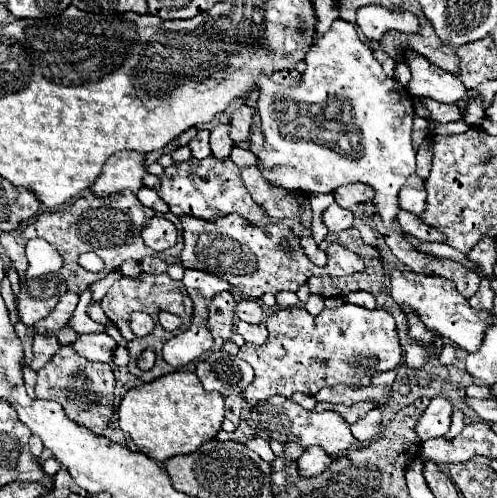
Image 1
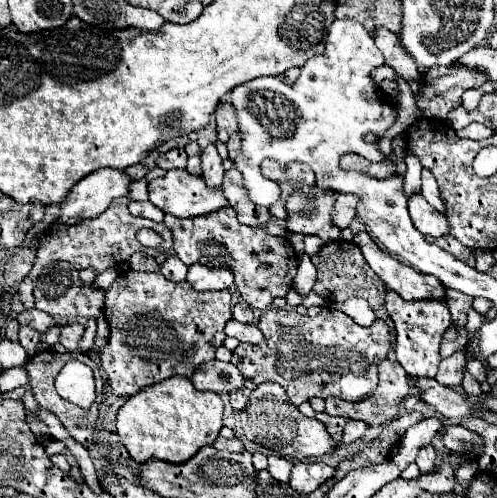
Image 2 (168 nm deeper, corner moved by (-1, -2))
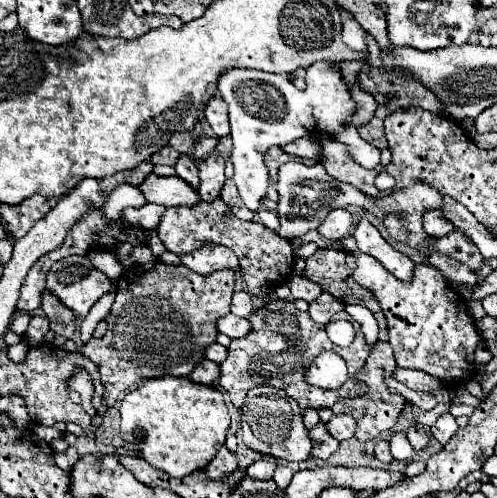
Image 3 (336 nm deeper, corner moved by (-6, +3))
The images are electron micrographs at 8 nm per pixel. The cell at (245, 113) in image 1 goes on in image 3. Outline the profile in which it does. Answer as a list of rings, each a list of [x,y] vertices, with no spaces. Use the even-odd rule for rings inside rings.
[[[213,97],[205,107],[205,117],[209,125],[213,127],[217,137],[229,135],[229,115],[227,115],[227,103],[223,97]]]

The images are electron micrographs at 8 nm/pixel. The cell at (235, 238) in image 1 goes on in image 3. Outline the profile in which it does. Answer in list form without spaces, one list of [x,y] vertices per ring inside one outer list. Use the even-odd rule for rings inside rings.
[[[219,197],[211,203],[201,201],[193,207],[167,209],[157,227],[157,235],[167,247],[167,251],[173,251],[177,255],[191,253],[199,249],[203,243],[217,243],[231,249],[239,257],[247,291],[255,297],[261,297],[263,301],[271,299],[271,293],[265,291],[267,287],[275,289],[277,285],[287,283],[291,277],[291,265],[295,257],[291,242],[269,231],[261,223],[237,219],[235,213]]]

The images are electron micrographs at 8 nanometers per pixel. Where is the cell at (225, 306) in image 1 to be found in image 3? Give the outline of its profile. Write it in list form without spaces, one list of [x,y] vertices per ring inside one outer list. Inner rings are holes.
[[[153,261],[153,263],[147,263],[147,265],[133,265],[131,269],[127,269],[123,273],[123,277],[117,281],[117,293],[115,293],[115,303],[111,307],[111,313],[107,315],[107,323],[109,323],[109,329],[107,333],[101,337],[101,339],[95,339],[91,337],[91,341],[87,345],[83,345],[83,353],[99,367],[99,373],[101,373],[101,381],[105,385],[105,401],[111,405],[119,399],[121,393],[125,391],[131,391],[131,389],[137,389],[143,381],[147,379],[155,379],[155,377],[163,377],[163,375],[177,375],[177,377],[189,377],[191,371],[203,361],[203,351],[213,345],[217,341],[217,319],[223,317],[223,315],[229,315],[231,313],[231,295],[233,295],[233,271],[217,271],[217,273],[211,273],[211,275],[199,275],[183,265],[165,265],[165,263],[159,263],[159,261]]]

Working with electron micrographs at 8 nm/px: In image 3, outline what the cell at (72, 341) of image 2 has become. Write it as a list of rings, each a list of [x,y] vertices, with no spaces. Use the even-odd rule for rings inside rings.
[[[47,291],[43,293],[41,309],[45,311],[45,315],[51,323],[51,331],[55,335],[63,335],[65,339],[73,339],[73,335],[77,333],[77,319],[75,319],[73,311],[69,311],[65,305],[61,305],[59,299],[55,299]]]

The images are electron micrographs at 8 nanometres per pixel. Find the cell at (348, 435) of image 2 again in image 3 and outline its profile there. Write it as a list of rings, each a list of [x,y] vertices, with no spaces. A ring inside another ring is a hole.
[[[333,415],[327,423],[327,429],[337,441],[351,439],[355,435],[355,419],[351,419],[351,415]]]

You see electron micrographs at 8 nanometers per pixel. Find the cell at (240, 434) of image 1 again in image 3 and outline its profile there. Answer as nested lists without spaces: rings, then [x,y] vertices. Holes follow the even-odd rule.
[[[223,445],[217,451],[217,455],[213,457],[213,461],[207,465],[207,475],[219,479],[219,477],[223,477],[235,469],[237,469],[237,457],[235,457],[235,453],[229,453],[227,447]]]

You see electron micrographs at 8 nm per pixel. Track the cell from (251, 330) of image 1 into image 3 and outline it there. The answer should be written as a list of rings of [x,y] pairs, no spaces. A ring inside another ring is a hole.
[[[225,315],[217,321],[217,329],[219,329],[219,333],[229,335],[231,339],[247,337],[251,331],[251,321],[243,319],[243,317],[235,317],[235,315]]]

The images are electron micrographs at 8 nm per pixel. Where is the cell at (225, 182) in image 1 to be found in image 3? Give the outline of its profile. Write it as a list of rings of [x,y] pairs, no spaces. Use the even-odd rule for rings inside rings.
[[[151,173],[139,185],[139,189],[143,191],[143,195],[149,203],[163,205],[163,207],[193,207],[195,203],[201,201],[199,193],[177,175],[159,177],[159,175]]]

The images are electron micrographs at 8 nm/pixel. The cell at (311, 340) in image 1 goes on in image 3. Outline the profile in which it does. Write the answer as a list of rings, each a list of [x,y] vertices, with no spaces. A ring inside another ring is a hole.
[[[271,301],[265,307],[257,309],[249,321],[253,325],[251,333],[243,339],[233,339],[229,345],[229,357],[221,363],[221,377],[219,377],[219,385],[221,389],[225,389],[229,393],[229,399],[235,407],[243,405],[243,399],[247,395],[247,391],[253,385],[259,383],[269,383],[273,387],[281,387],[287,391],[287,395],[291,399],[295,399],[299,403],[299,407],[331,407],[337,399],[343,397],[359,397],[363,391],[367,391],[365,383],[359,383],[355,377],[361,373],[363,375],[363,367],[367,361],[367,355],[371,355],[371,347],[367,347],[367,341],[363,339],[363,333],[359,331],[359,323],[355,323],[351,319],[349,313],[339,311],[333,315],[333,321],[337,319],[347,319],[353,323],[355,327],[355,341],[349,347],[337,347],[335,343],[331,343],[331,339],[327,337],[327,331],[323,325],[317,325],[309,313],[299,311],[293,301]],[[323,351],[335,351],[339,353],[345,361],[347,361],[347,369],[349,369],[349,379],[341,385],[341,389],[319,389],[313,387],[305,381],[305,371],[307,367],[315,361],[315,357]]]

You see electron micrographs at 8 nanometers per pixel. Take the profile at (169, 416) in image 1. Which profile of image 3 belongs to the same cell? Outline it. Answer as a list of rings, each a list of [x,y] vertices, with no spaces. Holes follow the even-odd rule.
[[[157,377],[145,381],[139,389],[127,393],[121,401],[121,437],[153,467],[169,473],[171,477],[185,477],[195,469],[205,467],[219,447],[225,443],[229,429],[229,411],[223,393],[211,385],[197,385],[189,377]]]

